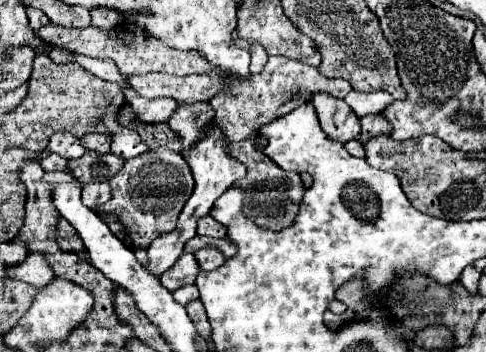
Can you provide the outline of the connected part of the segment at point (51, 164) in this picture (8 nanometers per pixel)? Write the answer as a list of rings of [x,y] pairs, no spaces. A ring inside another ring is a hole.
[[[51,153],[47,159],[41,159],[41,167],[43,171],[67,171],[67,159]]]

